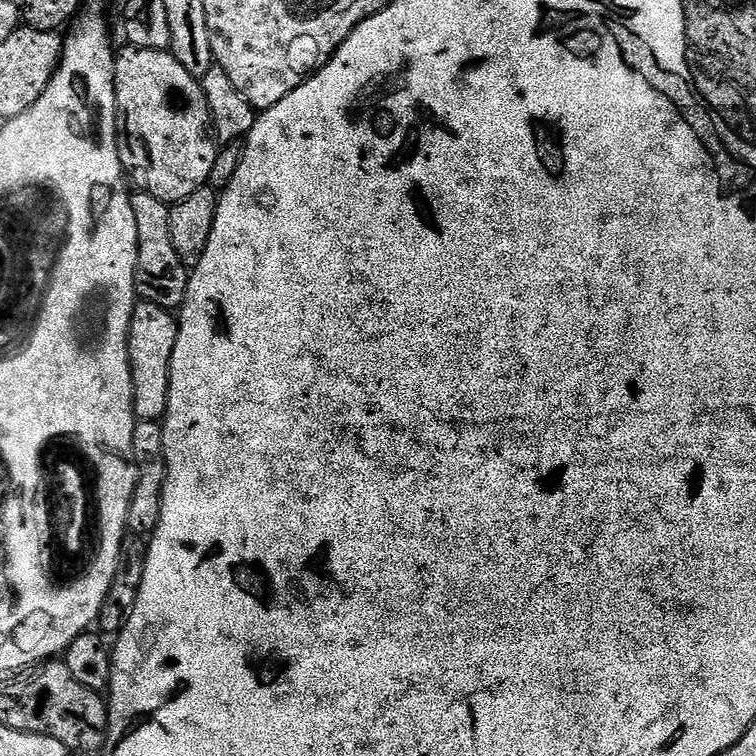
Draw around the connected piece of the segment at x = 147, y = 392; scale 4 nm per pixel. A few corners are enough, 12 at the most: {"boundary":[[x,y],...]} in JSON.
{"boundary":[[137,303],[128,339],[137,420],[163,421],[177,317]]}

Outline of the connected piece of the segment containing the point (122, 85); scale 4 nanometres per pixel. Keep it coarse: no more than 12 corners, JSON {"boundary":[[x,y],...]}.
{"boundary":[[171,51],[115,53],[116,141],[166,205],[208,184],[218,144]]}

